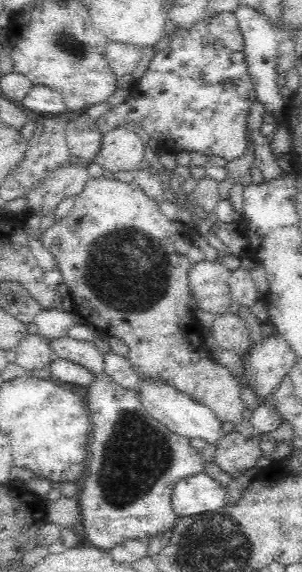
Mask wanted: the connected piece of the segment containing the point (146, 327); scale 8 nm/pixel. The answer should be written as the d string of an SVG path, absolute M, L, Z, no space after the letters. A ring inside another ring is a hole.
M101 175L97 178L89 178L83 191L79 195L74 196L74 206L71 211L60 220L57 220L50 228L45 230L40 237L41 243L45 246L50 253L55 257L58 264L58 270L61 271L63 283L67 286L67 291L72 298L72 306L75 313L79 318L82 318L87 325L94 326L97 331L106 332L112 337L122 340L129 347L128 360L134 367L135 373L139 377L150 377L151 379L158 379L172 385L177 391L189 396L191 400L201 403L206 407L209 407L215 413L217 418L225 423L229 421L234 425L234 429L237 431L243 431L249 433L251 431L251 425L249 420L246 420L241 416L243 413L244 402L241 400L241 385L237 382L237 379L233 377L231 372L225 367L217 363L210 357L209 345L205 331L197 321L194 310L189 305L189 292L188 287L188 272L192 264L189 262L187 253L191 247L193 240L190 236L190 226L183 222L175 220L169 220L166 218L159 209L158 203L149 197L143 190L135 183L121 182L114 178L106 178Z

